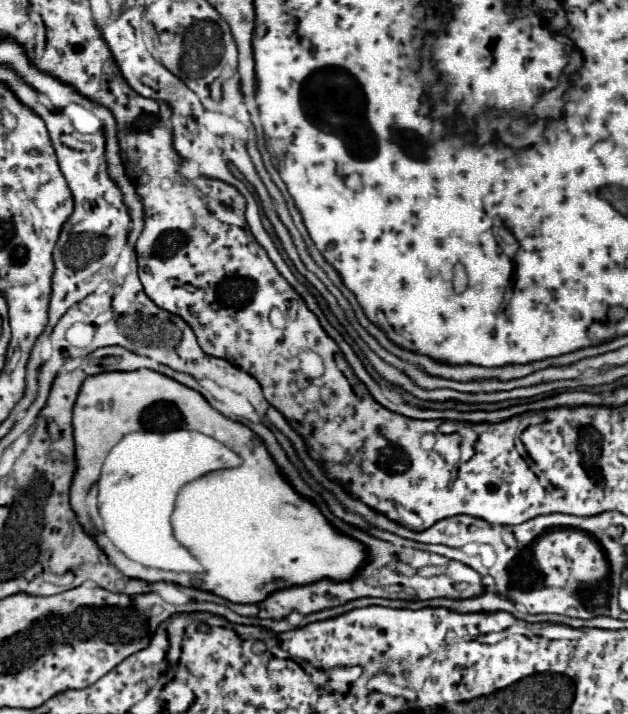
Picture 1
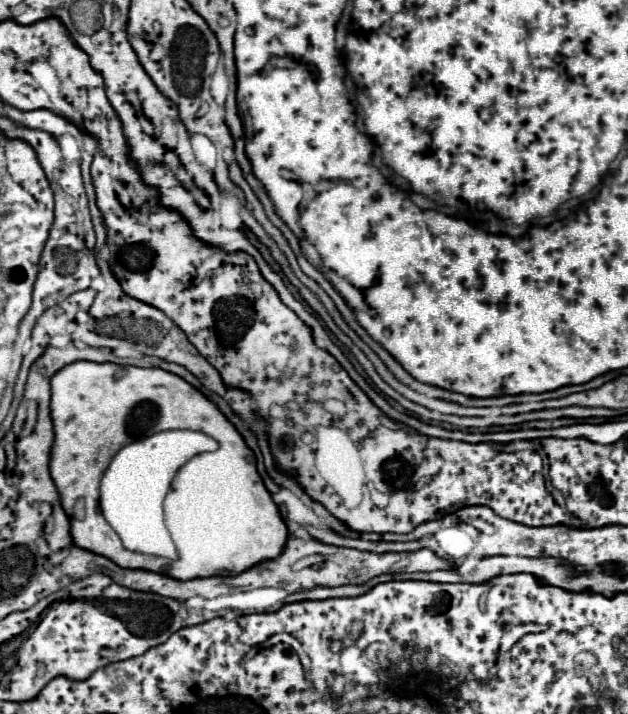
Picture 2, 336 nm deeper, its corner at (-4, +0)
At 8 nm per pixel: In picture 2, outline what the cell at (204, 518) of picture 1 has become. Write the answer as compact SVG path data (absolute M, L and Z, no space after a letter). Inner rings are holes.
M80 360L56 372L50 380L50 386L52 386L50 414L54 422L54 434L56 434L54 446L52 446L52 458L50 458L50 474L60 492L64 510L70 512L72 538L76 546L90 550L94 554L106 556L108 560L116 562L122 568L162 572L164 576L170 576L176 580L240 574L260 562L274 560L284 552L284 546L288 540L288 528L284 524L284 518L278 506L272 500L272 494L266 490L256 470L254 452L246 446L236 426L220 412L220 408L214 402L210 402L192 384L188 384L180 376L170 374L162 368L136 368L136 366L124 368L124 366L110 364L110 362L96 364L96 362ZM176 428L204 432L212 436L220 444L220 448L216 452L198 454L196 458L192 458L192 462L186 462L178 470L166 494L163 504L165 524L179 555L178 560L174 562L166 558L156 558L156 556L146 556L146 554L124 550L118 534L108 526L108 522L104 520L98 508L98 488L100 488L100 478L104 476L104 470L108 468L108 462L114 458L114 454L120 448L124 448L128 442L146 438L148 434L154 434L160 430L176 430ZM76 504L84 506L84 520L78 520L72 516Z

